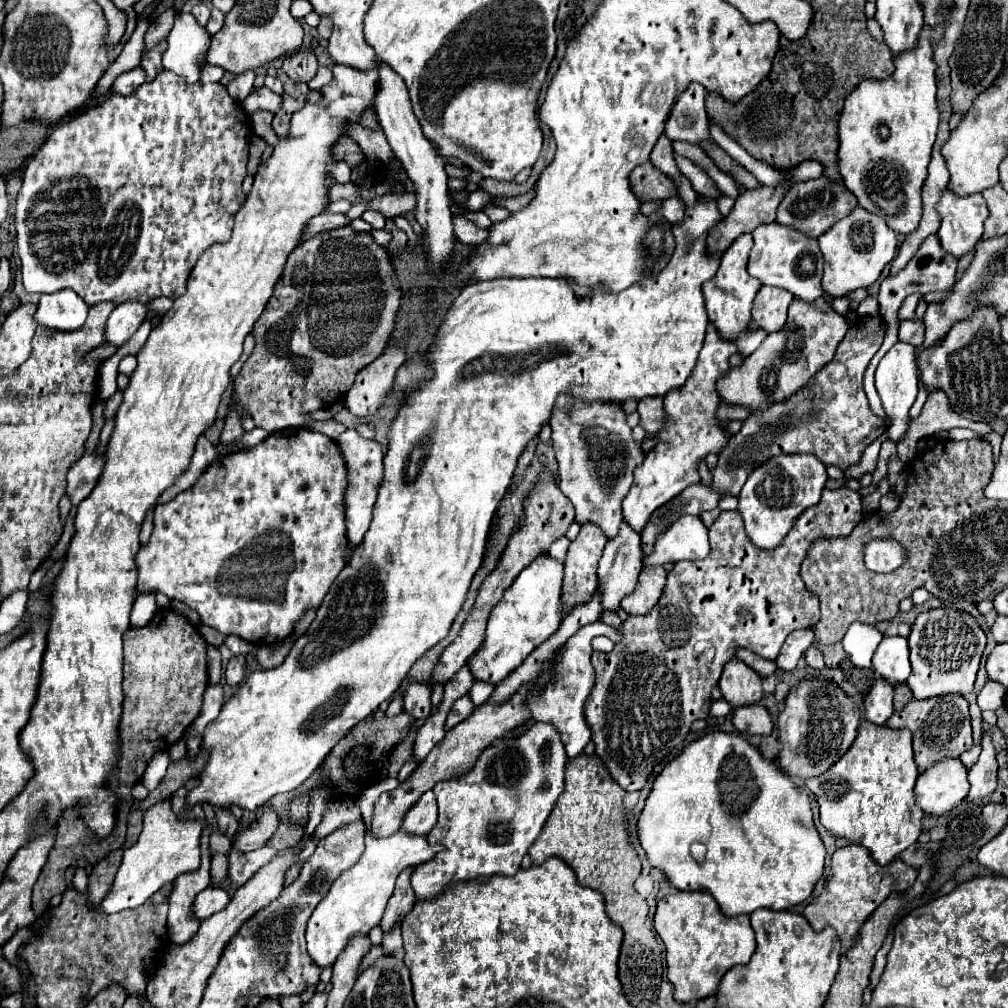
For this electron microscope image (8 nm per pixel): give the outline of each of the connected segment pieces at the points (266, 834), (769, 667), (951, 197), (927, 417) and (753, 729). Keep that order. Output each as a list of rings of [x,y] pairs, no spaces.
[[[265,810],[265,814],[253,822],[247,830],[243,830],[237,840],[235,840],[235,848],[241,850],[241,852],[251,852],[251,850],[257,850],[261,846],[267,844],[267,840],[271,838],[271,834],[277,830],[279,826],[279,818],[273,810]]]
[[[739,648],[737,650],[737,658],[741,660],[741,662],[745,662],[749,668],[753,668],[759,676],[771,676],[775,670],[777,670],[777,664],[775,664],[775,660],[767,660],[767,658],[763,658],[763,656],[759,656],[759,654],[753,654],[753,652],[749,652],[749,650],[743,650],[743,648]]]
[[[947,190],[937,210],[943,218],[937,232],[939,242],[947,254],[959,260],[969,254],[983,236],[983,222],[989,216],[985,198],[981,194],[961,198]]]
[[[933,392],[929,394],[921,414],[917,420],[911,420],[911,424],[907,426],[905,436],[897,442],[897,452],[901,456],[901,460],[905,464],[909,464],[915,458],[915,446],[921,438],[925,436],[933,436],[937,432],[943,430],[951,430],[951,428],[970,428],[971,430],[986,434],[993,429],[983,422],[974,422],[973,420],[965,420],[963,416],[951,412],[947,408],[947,396],[943,396],[943,392]]]
[[[751,704],[751,706],[735,708],[733,710],[733,726],[735,726],[737,732],[743,732],[743,734],[769,736],[773,732],[771,714],[761,704]]]

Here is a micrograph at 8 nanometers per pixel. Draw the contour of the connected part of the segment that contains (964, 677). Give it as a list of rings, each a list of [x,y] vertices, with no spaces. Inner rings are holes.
[[[935,608],[921,612],[911,626],[907,642],[913,666],[907,686],[911,688],[913,698],[923,700],[951,692],[969,694],[973,690],[981,654],[985,650],[985,632],[969,612],[959,612],[953,608]]]

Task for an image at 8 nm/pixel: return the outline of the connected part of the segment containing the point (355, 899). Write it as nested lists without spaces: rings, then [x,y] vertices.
[[[397,830],[387,838],[365,838],[365,850],[355,866],[345,870],[329,888],[325,898],[313,910],[307,924],[307,952],[319,968],[329,968],[335,964],[337,956],[345,950],[355,934],[367,936],[373,926],[379,926],[381,916],[389,898],[393,896],[395,880],[401,870],[431,860],[441,852],[441,844],[429,844],[427,836],[409,834]]]

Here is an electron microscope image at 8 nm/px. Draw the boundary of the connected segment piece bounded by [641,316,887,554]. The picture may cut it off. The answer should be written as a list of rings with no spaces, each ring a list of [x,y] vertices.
[[[865,316],[853,320],[847,336],[837,348],[835,358],[819,374],[811,378],[811,384],[807,384],[789,400],[773,404],[761,414],[751,414],[743,422],[741,430],[735,436],[731,436],[729,444],[721,450],[719,462],[711,470],[709,486],[701,482],[691,484],[679,496],[675,496],[675,500],[669,500],[667,504],[663,504],[663,508],[657,508],[653,512],[651,520],[647,522],[647,528],[641,534],[643,554],[651,552],[651,544],[663,530],[671,526],[671,520],[685,514],[699,516],[705,510],[717,508],[723,496],[739,496],[747,476],[759,464],[773,456],[799,452],[815,454],[819,460],[823,460],[823,464],[833,464],[841,470],[847,470],[849,466],[857,464],[861,460],[863,450],[873,440],[877,440],[887,428],[885,420],[871,412],[863,390],[863,374],[871,358],[877,354],[877,348],[881,348],[883,336],[885,320],[881,316]]]

